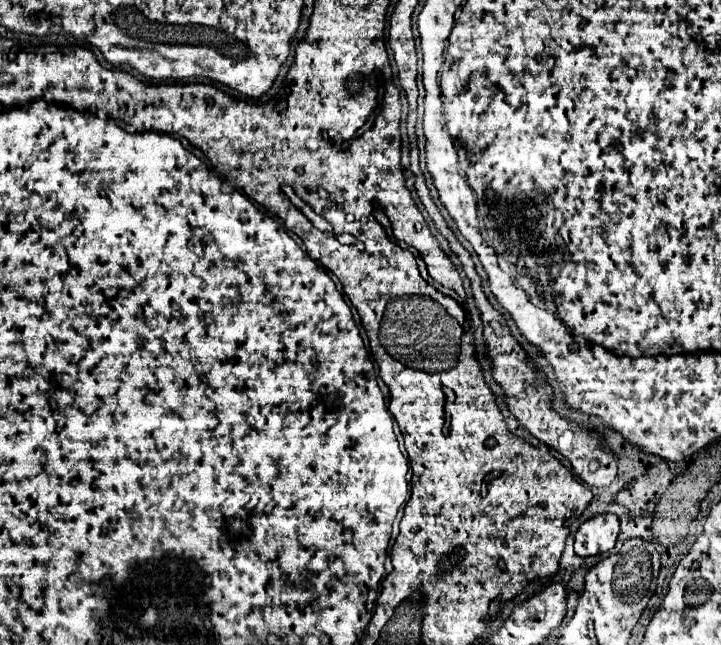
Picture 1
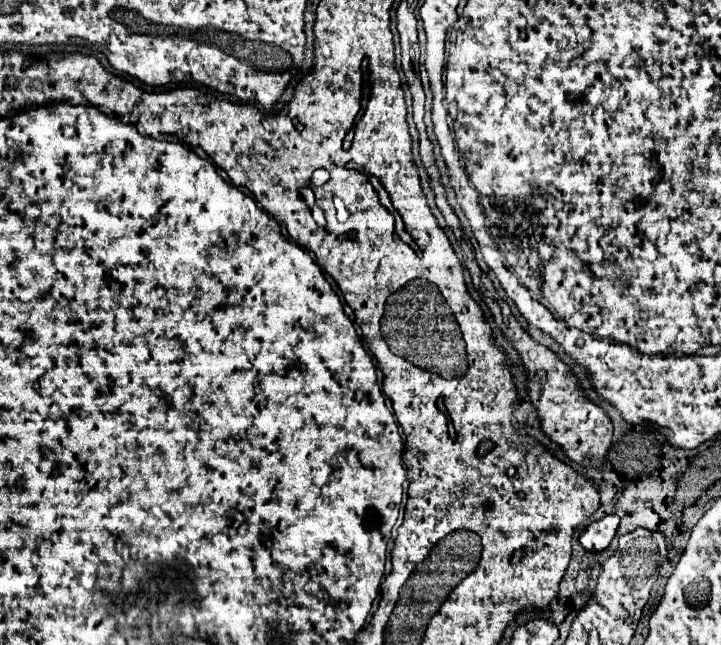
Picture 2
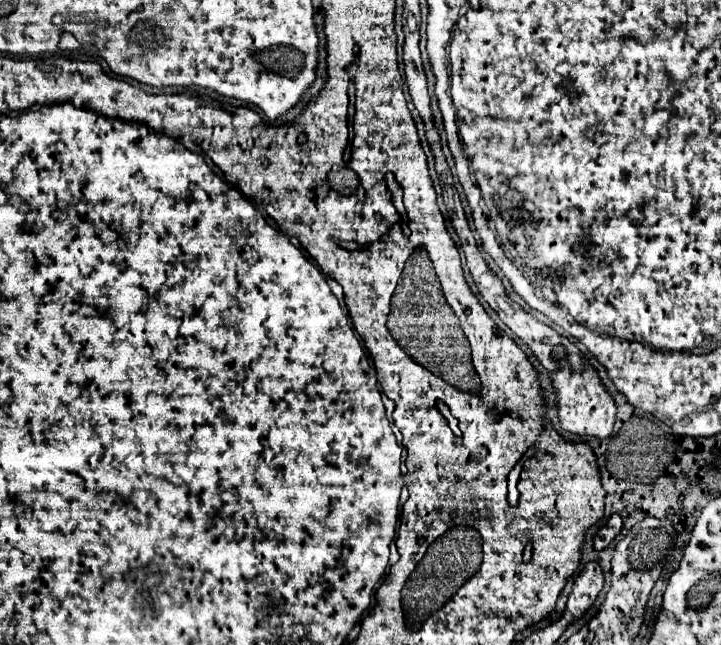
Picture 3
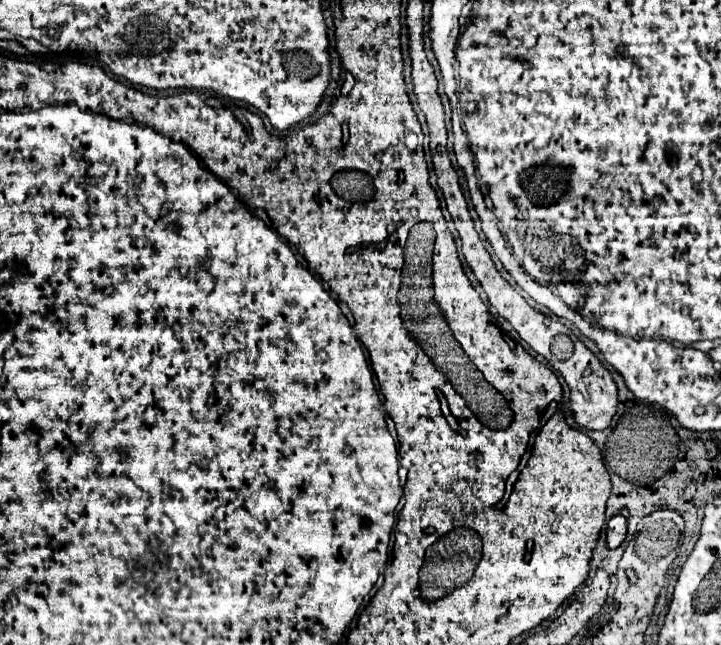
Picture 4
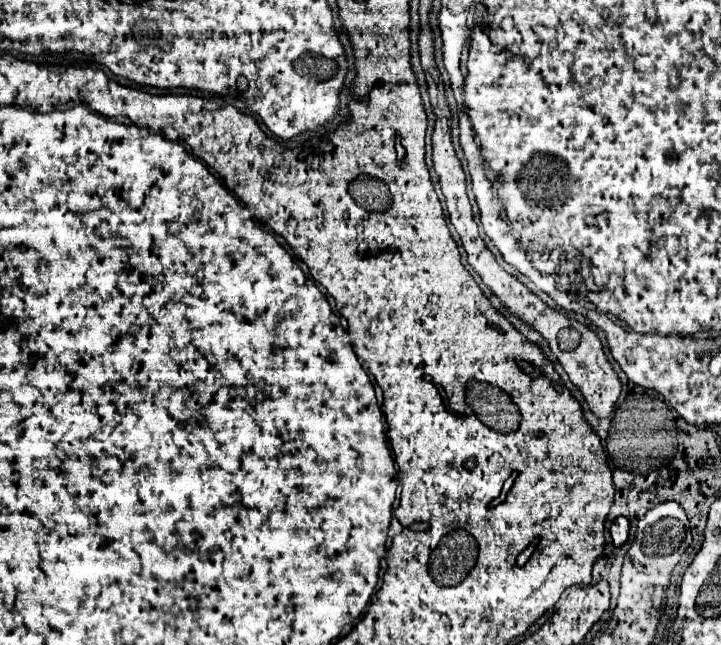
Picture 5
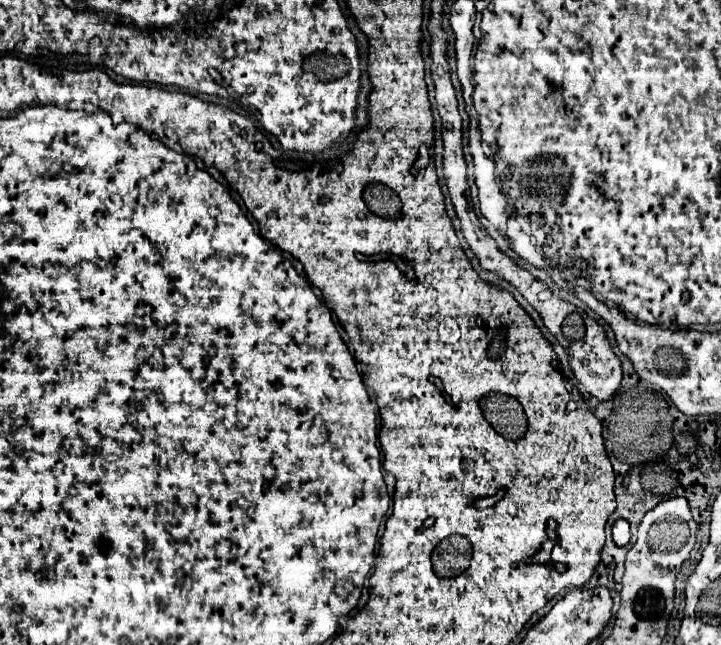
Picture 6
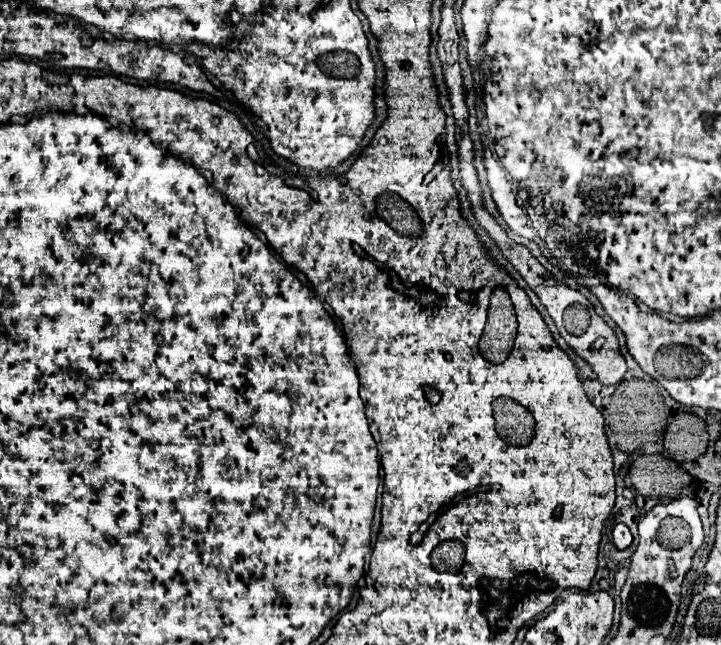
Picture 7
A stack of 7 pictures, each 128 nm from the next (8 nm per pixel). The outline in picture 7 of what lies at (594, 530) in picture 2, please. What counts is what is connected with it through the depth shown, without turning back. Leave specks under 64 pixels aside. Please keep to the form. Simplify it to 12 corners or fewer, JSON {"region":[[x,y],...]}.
{"region":[[616,524],[612,538],[618,550],[624,550],[632,544],[626,524]]}

